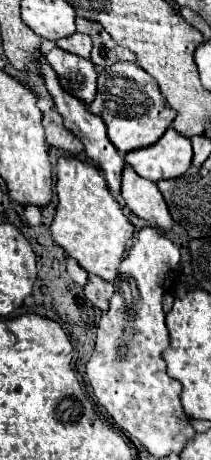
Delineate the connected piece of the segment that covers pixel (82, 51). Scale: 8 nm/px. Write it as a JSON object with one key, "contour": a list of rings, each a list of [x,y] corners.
{"contour":[[[74,32],[72,36],[66,36],[62,40],[56,42],[56,46],[60,46],[62,50],[68,50],[76,56],[82,56],[82,58],[90,58],[90,50],[92,50],[92,40],[90,36],[86,34],[80,34],[80,32]]]}

